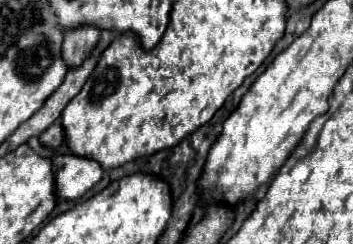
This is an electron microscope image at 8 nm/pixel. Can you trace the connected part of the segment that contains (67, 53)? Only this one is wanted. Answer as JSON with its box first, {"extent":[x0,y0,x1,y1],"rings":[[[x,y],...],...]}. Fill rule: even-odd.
{"extent":[62,25,100,67],"rings":[[[80,25],[72,27],[64,33],[64,43],[62,43],[62,53],[64,59],[68,61],[68,67],[80,65],[90,49],[98,43],[100,29],[96,25]]]}

